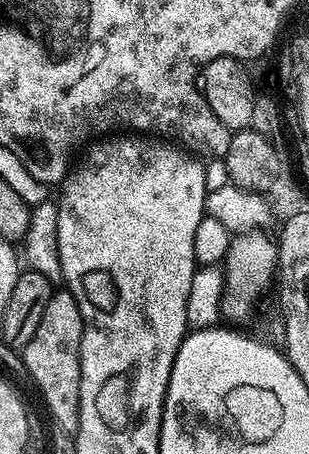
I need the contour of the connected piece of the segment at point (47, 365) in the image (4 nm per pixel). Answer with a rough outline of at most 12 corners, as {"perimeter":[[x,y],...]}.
{"perimeter":[[61,287],[23,350],[56,424],[77,423],[83,323]]}

